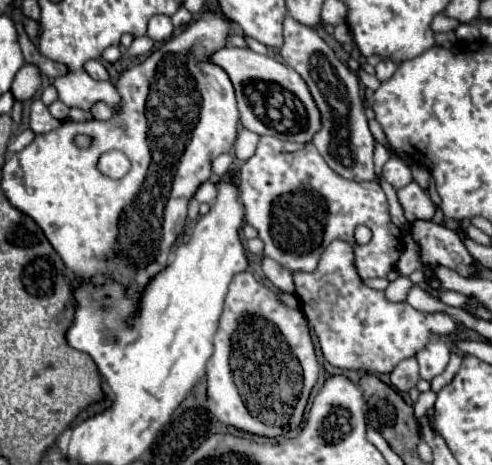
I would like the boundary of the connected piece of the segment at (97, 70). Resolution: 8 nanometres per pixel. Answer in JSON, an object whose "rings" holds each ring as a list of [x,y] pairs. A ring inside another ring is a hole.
{"rings":[[[87,60],[83,68],[85,68],[85,72],[87,72],[91,78],[95,78],[95,80],[109,80],[109,74],[107,74],[105,66],[103,66],[99,60]]]}

